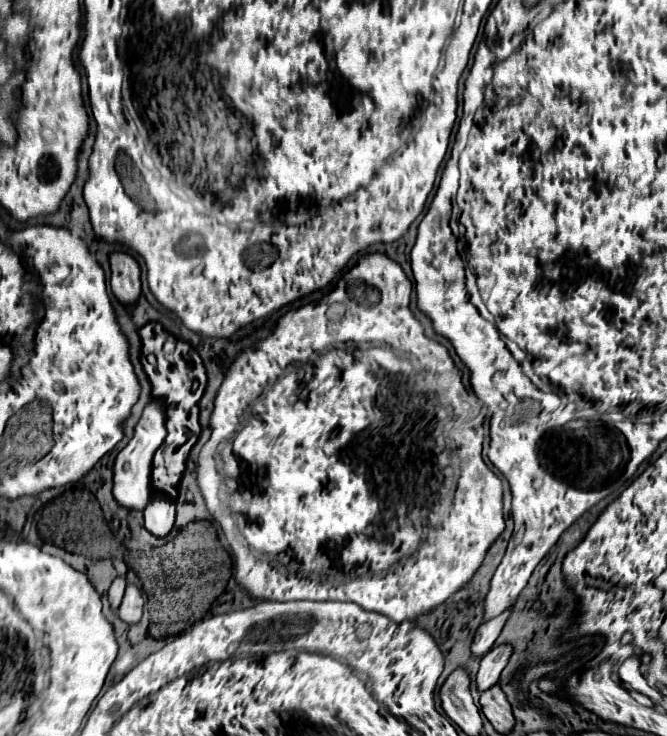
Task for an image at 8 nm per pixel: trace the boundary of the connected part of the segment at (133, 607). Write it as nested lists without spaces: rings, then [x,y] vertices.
[[[130,583],[126,587],[126,593],[122,597],[122,605],[118,609],[118,615],[122,621],[126,623],[138,623],[140,617],[142,617],[142,605],[144,605],[144,599],[142,599],[142,593],[138,589],[138,585]]]

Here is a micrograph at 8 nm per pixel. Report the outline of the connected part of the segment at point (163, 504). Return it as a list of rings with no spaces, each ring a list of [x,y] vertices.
[[[152,493],[144,509],[144,525],[152,535],[164,537],[172,529],[174,513],[176,503],[170,497],[160,497],[160,493]]]

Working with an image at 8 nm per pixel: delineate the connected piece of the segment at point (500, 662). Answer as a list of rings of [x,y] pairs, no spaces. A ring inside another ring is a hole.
[[[498,645],[482,659],[480,671],[476,675],[476,683],[478,683],[480,691],[486,691],[498,683],[500,673],[504,671],[504,667],[508,665],[508,661],[512,657],[512,651],[514,651],[512,645]]]

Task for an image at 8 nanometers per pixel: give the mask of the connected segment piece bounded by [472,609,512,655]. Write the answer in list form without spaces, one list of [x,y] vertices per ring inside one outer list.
[[[506,609],[500,617],[494,617],[492,621],[484,621],[484,623],[478,627],[476,637],[474,637],[474,643],[472,643],[472,653],[474,653],[474,655],[484,655],[486,651],[492,649],[492,645],[494,645],[494,641],[498,639],[502,627],[506,625],[510,613],[512,613],[512,609]]]

